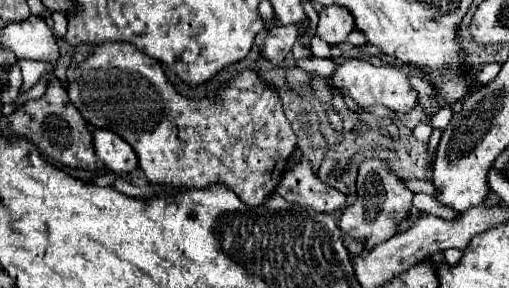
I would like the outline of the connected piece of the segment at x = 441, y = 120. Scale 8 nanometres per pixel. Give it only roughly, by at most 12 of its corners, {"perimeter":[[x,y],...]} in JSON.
{"perimeter":[[451,107],[441,108],[431,119],[433,128],[444,131],[452,119]]}

